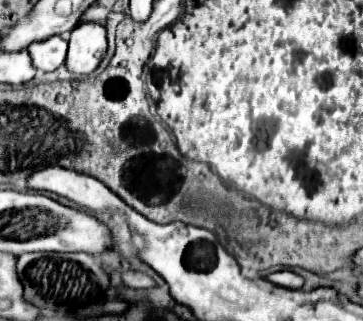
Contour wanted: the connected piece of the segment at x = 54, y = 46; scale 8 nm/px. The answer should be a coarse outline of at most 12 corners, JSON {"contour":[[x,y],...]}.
{"contour":[[51,36],[27,50],[37,70],[65,62],[67,40]]}

